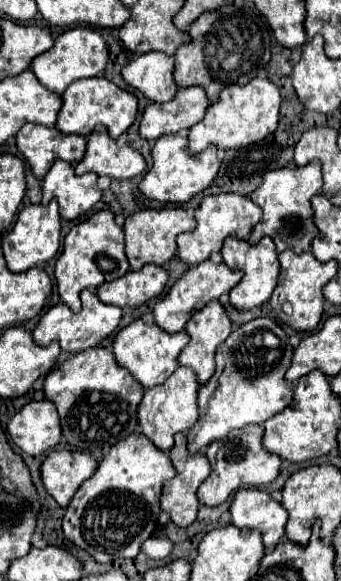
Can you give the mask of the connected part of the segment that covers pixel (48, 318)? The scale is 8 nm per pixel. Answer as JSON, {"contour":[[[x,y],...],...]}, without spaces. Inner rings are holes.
{"contour":[[[83,290],[80,294],[82,308],[79,314],[73,314],[63,302],[55,304],[53,308],[49,308],[47,314],[41,316],[33,338],[39,346],[49,346],[53,340],[57,340],[61,344],[63,352],[83,352],[89,350],[93,346],[97,346],[101,340],[105,340],[111,332],[117,330],[119,322],[121,322],[121,308],[119,306],[111,306],[111,304],[103,304],[95,292]]]}

